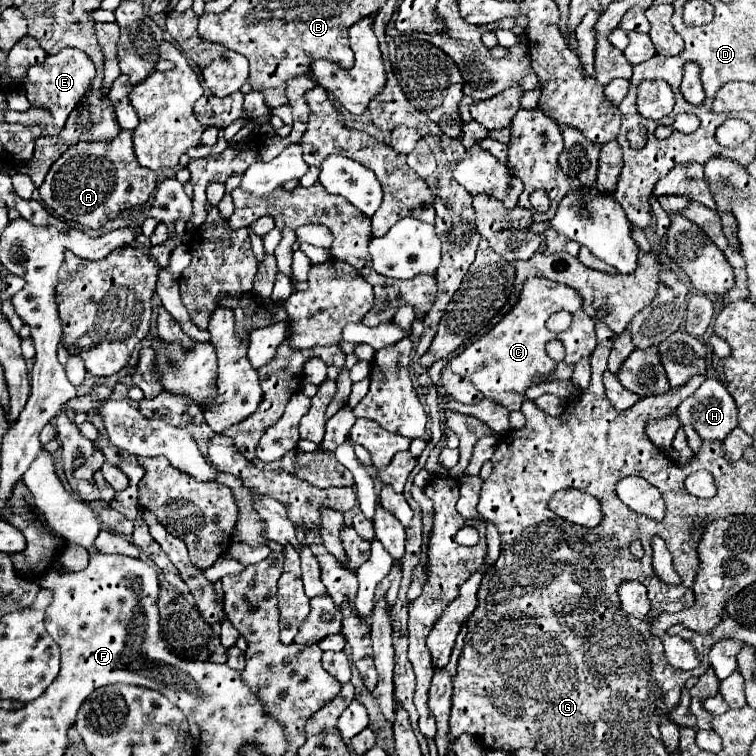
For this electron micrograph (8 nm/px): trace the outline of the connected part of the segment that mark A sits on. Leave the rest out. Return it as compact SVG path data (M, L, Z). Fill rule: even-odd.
M122 130L112 142L78 142L74 146L70 146L50 168L50 172L46 174L44 184L38 188L42 202L46 202L46 206L56 214L62 216L66 220L74 220L80 222L88 228L100 228L104 222L116 218L116 214L120 210L128 210L128 208L136 208L140 204L144 204L152 190L156 188L156 172L148 170L148 168L140 168L134 152L132 152L132 132Z

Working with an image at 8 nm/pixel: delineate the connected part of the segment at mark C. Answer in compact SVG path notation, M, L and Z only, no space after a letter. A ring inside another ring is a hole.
M528 278L522 286L518 302L512 310L478 342L470 344L462 354L450 360L450 370L462 378L468 378L476 390L484 394L484 398L494 400L508 410L520 410L526 390L554 374L556 362L546 354L546 342L560 340L566 348L564 362L576 364L580 358L590 356L596 348L596 334L594 334L594 320L582 312L582 300L576 290L550 282L546 278ZM568 310L574 314L574 320L566 332L554 334L546 328L546 320L552 312Z

